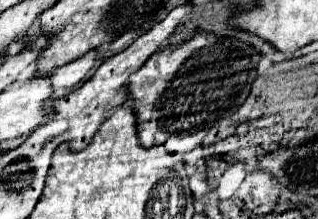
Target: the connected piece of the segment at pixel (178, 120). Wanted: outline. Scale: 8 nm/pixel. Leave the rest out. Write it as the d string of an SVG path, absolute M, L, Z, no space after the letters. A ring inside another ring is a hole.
M205 30L181 44L157 50L127 82L129 100L137 114L139 144L149 148L175 134L191 134L231 118L249 96L259 60L261 54L251 44L229 36L219 38Z

